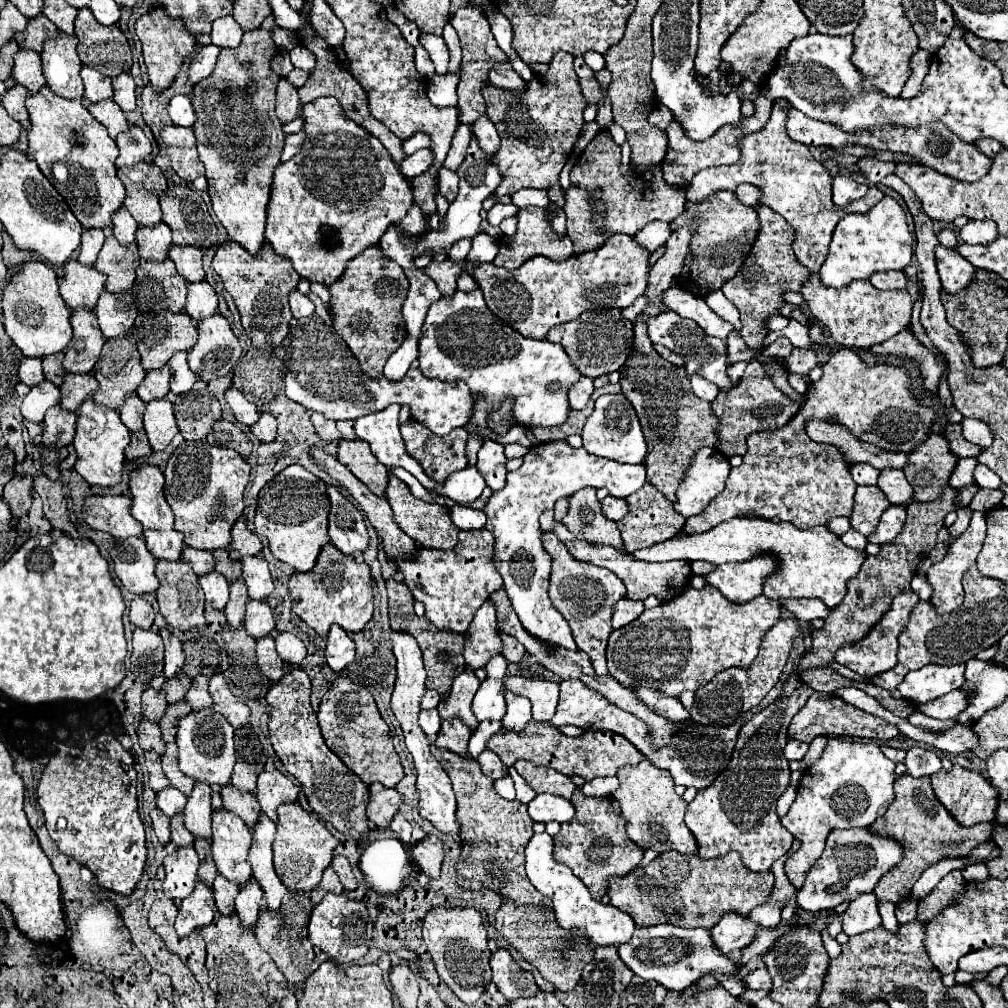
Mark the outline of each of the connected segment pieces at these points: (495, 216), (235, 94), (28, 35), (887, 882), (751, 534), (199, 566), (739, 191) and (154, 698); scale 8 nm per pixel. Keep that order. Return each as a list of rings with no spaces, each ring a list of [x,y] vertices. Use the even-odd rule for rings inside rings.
[[[495,204],[489,212],[487,212],[487,220],[491,226],[499,226],[503,218],[509,218],[509,216],[515,216],[517,208],[513,204]]]
[[[265,18],[265,22],[257,30],[243,34],[243,40],[237,48],[221,50],[213,74],[193,86],[193,100],[191,100],[197,116],[193,124],[193,132],[197,138],[197,152],[199,160],[205,164],[207,170],[207,184],[209,184],[207,192],[211,196],[213,210],[219,222],[225,226],[229,238],[239,242],[247,252],[259,252],[259,248],[263,246],[267,204],[271,192],[269,188],[273,180],[273,170],[281,162],[279,158],[285,140],[281,122],[275,116],[275,84],[279,82],[279,76],[271,72],[271,58],[277,54],[277,46],[271,40],[273,28],[275,28],[273,18]]]
[[[37,14],[35,18],[31,18],[27,22],[27,28],[23,30],[23,34],[19,32],[19,36],[15,36],[15,42],[21,48],[31,48],[35,52],[43,52],[43,40],[57,36],[59,30],[57,26],[43,14]]]
[[[901,776],[895,780],[895,800],[889,806],[889,810],[885,812],[883,818],[875,820],[871,826],[871,832],[885,836],[885,838],[893,838],[903,846],[903,858],[897,866],[893,866],[875,886],[875,896],[879,900],[889,900],[899,904],[901,900],[905,900],[911,892],[911,886],[915,884],[915,880],[921,876],[921,872],[925,868],[929,868],[931,864],[943,860],[943,858],[963,858],[967,856],[975,846],[989,842],[993,838],[993,830],[995,826],[991,822],[987,824],[977,824],[971,828],[965,828],[961,824],[957,824],[955,818],[951,818],[951,814],[945,810],[945,806],[937,800],[929,776],[923,778],[913,778],[913,776]]]
[[[731,518],[721,522],[709,532],[693,536],[675,536],[651,548],[643,548],[633,556],[647,562],[667,562],[675,558],[705,560],[711,564],[747,562],[761,554],[771,554],[779,560],[779,568],[763,582],[763,596],[779,598],[819,598],[827,608],[837,606],[847,590],[847,580],[855,576],[865,560],[865,552],[847,548],[839,536],[831,534],[825,526],[799,530],[787,522],[773,522],[763,518]]]
[[[183,548],[183,558],[193,566],[193,572],[197,576],[203,576],[213,570],[213,556],[209,550],[197,550],[197,548]]]
[[[739,184],[733,192],[737,196],[737,200],[741,204],[747,204],[751,208],[755,208],[759,204],[759,190],[755,186],[749,186],[749,184]]]
[[[147,688],[143,692],[143,718],[157,722],[157,720],[161,720],[165,708],[167,708],[167,700],[165,700],[163,690]]]

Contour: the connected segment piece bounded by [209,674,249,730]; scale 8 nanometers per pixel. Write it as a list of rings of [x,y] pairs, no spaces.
[[[213,674],[209,678],[209,694],[213,698],[215,712],[221,712],[233,728],[241,728],[249,720],[249,706],[243,704],[239,698],[235,698],[221,674]]]

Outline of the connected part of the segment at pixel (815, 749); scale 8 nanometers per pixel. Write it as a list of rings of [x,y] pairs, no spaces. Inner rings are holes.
[[[819,736],[819,738],[815,738],[815,740],[809,744],[809,750],[807,750],[805,758],[803,758],[803,764],[805,764],[807,768],[813,766],[813,764],[821,758],[821,752],[823,752],[823,748],[825,748],[825,742],[827,742],[827,736]]]

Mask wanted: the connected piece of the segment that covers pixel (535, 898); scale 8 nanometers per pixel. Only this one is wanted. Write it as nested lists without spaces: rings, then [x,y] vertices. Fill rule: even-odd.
[[[431,744],[433,756],[441,762],[443,770],[451,778],[453,792],[457,796],[457,818],[461,822],[461,858],[457,872],[463,878],[477,880],[501,896],[507,896],[515,904],[543,904],[551,906],[541,892],[527,880],[525,872],[525,846],[533,836],[533,820],[527,816],[527,806],[519,800],[505,800],[493,788],[493,778],[485,776],[477,760],[459,756],[445,748]]]

